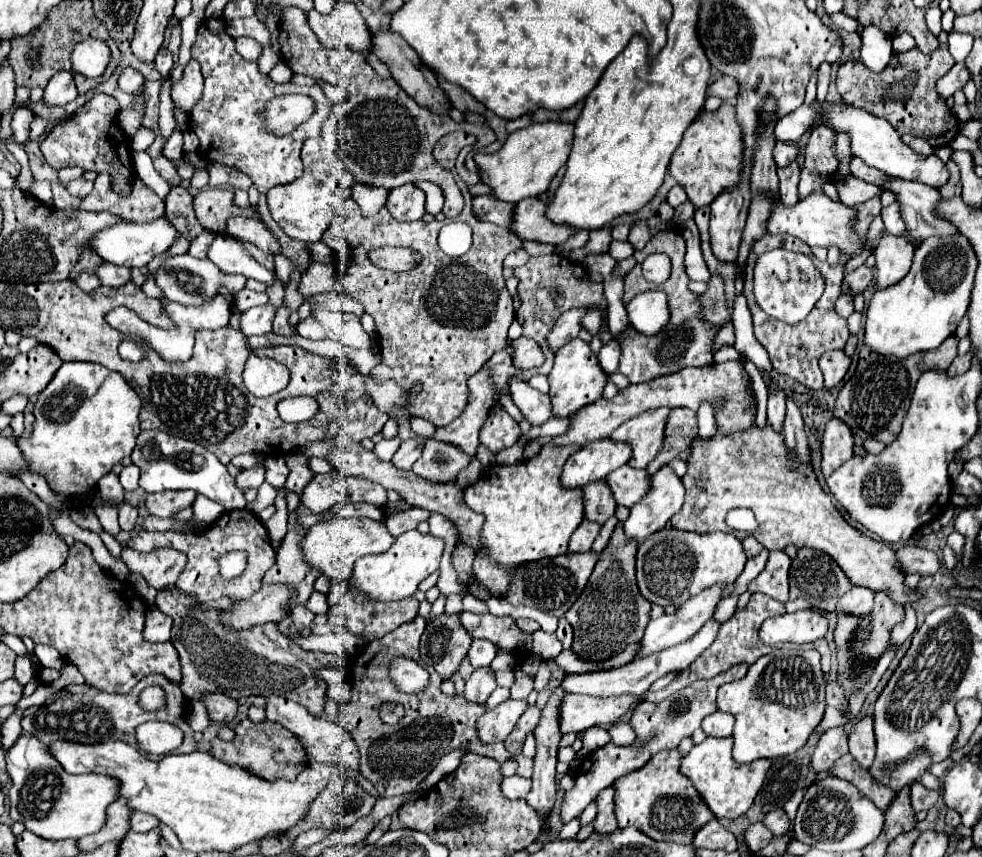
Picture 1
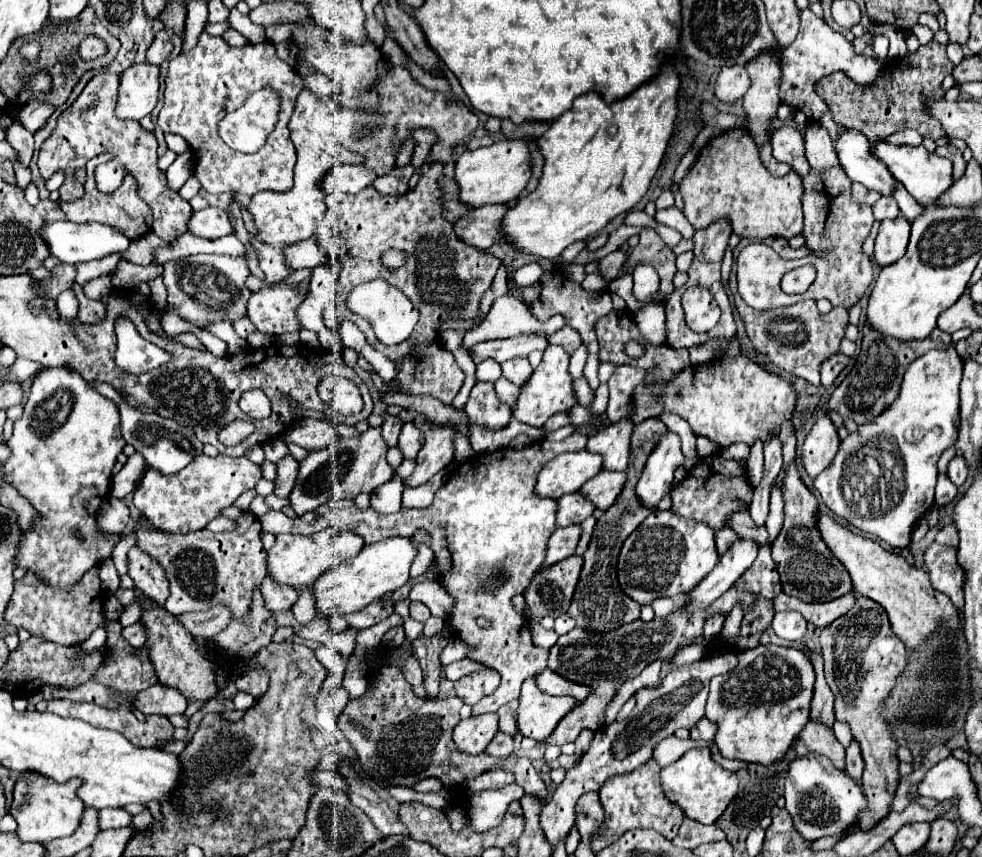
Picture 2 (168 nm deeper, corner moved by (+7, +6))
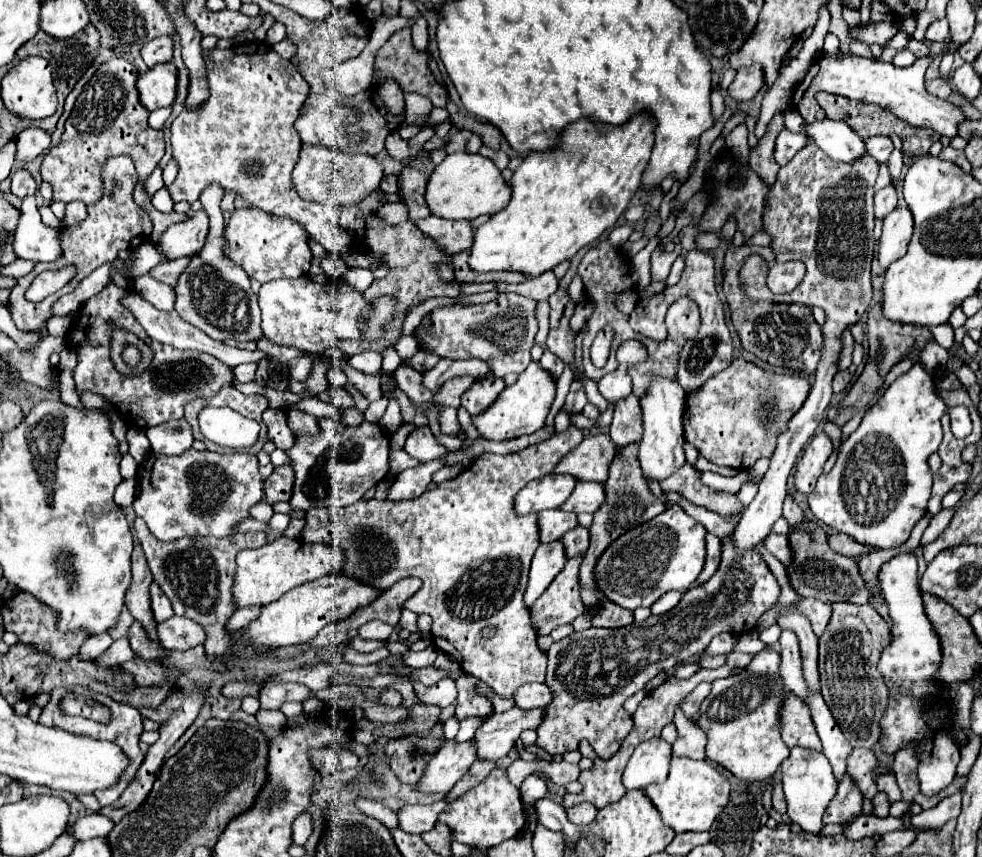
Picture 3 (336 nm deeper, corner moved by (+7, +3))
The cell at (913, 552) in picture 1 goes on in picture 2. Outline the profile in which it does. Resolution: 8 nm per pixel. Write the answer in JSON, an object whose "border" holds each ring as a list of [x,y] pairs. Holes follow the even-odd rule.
{"border":[[[934,542],[924,554],[924,562],[930,570],[932,586],[944,592],[954,602],[956,608],[962,608],[964,606],[964,594],[962,594],[964,572],[956,560],[956,548],[940,546]]]}

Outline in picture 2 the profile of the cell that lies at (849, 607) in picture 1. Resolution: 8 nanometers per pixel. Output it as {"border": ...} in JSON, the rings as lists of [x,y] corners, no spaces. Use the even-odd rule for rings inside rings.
{"border":[[[852,590],[852,594],[844,594],[836,600],[824,603],[804,603],[795,596],[787,595],[784,592],[781,592],[778,598],[773,599],[776,612],[796,611],[801,613],[807,622],[819,627],[825,627],[834,622],[836,618],[844,616],[854,606],[854,602],[856,602],[856,592],[854,590]]]}

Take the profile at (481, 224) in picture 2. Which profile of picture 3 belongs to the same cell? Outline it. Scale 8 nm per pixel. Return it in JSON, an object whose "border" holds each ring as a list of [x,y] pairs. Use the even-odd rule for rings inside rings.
{"border":[[[430,215],[426,219],[416,221],[416,227],[420,227],[420,231],[424,231],[428,237],[432,237],[436,241],[436,245],[440,245],[440,249],[444,249],[444,253],[448,253],[448,255],[470,249],[470,245],[472,245],[474,229],[472,229],[470,221],[448,221],[448,219]]]}

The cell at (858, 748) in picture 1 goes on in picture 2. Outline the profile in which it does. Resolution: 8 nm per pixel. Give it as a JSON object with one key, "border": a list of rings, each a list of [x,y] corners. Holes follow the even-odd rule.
{"border":[[[856,740],[850,742],[850,746],[846,748],[846,772],[850,778],[860,780],[864,770],[864,762],[862,762],[862,754],[860,754],[860,744]]]}

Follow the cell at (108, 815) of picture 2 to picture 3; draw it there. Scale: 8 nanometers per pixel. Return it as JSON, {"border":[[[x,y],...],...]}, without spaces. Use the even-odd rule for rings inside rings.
{"border":[[[92,813],[86,817],[80,817],[78,821],[70,823],[66,833],[74,839],[74,841],[86,841],[86,839],[94,839],[94,837],[106,837],[112,831],[114,823],[100,815],[100,813]]]}

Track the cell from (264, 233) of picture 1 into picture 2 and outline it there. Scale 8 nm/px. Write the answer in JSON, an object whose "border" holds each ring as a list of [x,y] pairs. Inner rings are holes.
{"border":[[[204,208],[194,212],[188,222],[188,230],[206,240],[216,240],[220,236],[234,234],[228,212],[222,208]]]}

